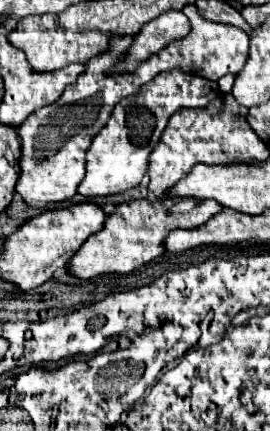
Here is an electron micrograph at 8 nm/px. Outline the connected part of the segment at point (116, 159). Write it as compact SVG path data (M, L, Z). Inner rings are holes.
M180 70L160 74L158 78L142 86L142 90L138 90L132 100L134 104L116 106L104 130L98 132L98 136L92 140L86 152L86 176L78 186L78 194L96 198L118 194L138 186L148 170L148 156L158 144L158 138L162 136L162 130L166 128L170 116L180 108L204 108L218 96L220 88L216 82L184 74Z

